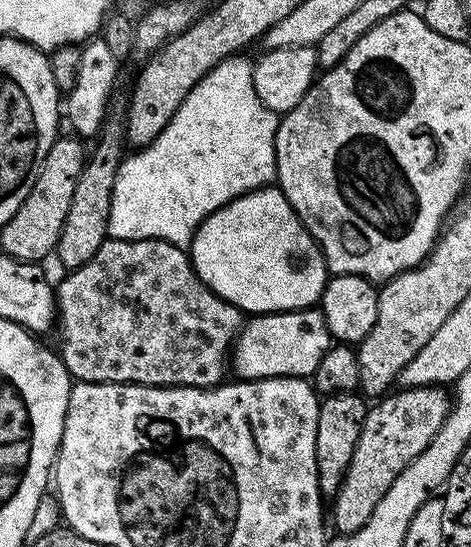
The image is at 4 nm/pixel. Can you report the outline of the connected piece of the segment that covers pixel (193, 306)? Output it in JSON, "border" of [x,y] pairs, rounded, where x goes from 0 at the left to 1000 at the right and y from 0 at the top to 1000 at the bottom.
{"border":[[[229,435],[197,463],[191,477],[180,477],[159,495],[142,495],[136,510],[121,517],[117,559],[121,563],[121,607],[134,629],[121,634],[134,665],[153,695],[170,700],[289,700],[301,707],[461,707],[476,698],[473,684],[486,678],[486,644],[493,640],[499,614],[520,589],[518,570],[480,554],[467,539],[452,536],[427,506],[418,506],[406,468],[391,453],[348,437],[238,437]]]}

